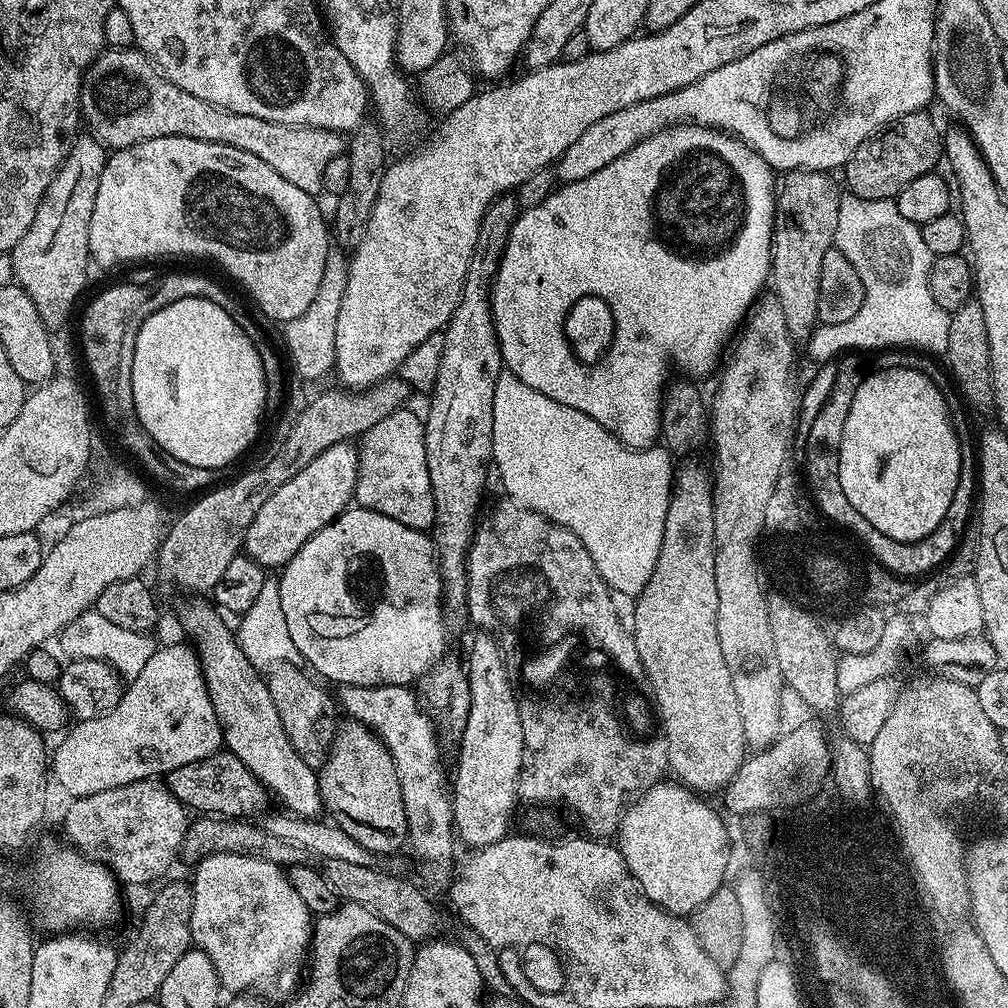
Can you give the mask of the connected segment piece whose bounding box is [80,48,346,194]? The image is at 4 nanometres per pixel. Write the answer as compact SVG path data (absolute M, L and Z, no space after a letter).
M113 48L97 56L84 73L80 87L80 111L87 131L108 150L129 148L150 138L185 136L234 146L262 158L270 170L278 170L286 182L313 194L324 192L324 175L330 158L345 155L346 140L329 128L277 124L239 110L227 112L188 88L179 88L151 59L132 48Z

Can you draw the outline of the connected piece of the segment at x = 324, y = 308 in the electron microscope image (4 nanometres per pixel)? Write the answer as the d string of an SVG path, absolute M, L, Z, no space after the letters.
M329 255L326 270L323 271L322 282L314 302L306 308L301 316L285 323L284 338L288 352L295 365L295 370L306 380L322 377L335 367L334 334L337 332L338 311L341 310L342 298L345 297L346 282L348 281L347 259Z

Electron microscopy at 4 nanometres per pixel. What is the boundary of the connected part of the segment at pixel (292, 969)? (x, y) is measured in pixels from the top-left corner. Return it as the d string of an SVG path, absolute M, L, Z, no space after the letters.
M216 852L204 857L193 872L192 943L214 962L221 985L253 988L256 994L277 992L280 998L295 993L310 952L314 916L298 898L287 871L256 854Z

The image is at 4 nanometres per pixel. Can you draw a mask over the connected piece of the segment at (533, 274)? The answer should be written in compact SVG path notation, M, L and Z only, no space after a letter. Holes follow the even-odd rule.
M676 126L661 135L638 142L620 158L614 158L614 162L610 162L602 170L590 174L590 178L582 178L569 184L561 183L541 204L523 209L516 225L510 230L492 282L492 321L500 343L503 367L522 378L522 382L526 382L528 386L534 386L542 394L554 398L554 402L562 402L564 406L582 410L582 414L594 418L594 422L612 432L628 448L651 448L657 443L661 435L661 409L666 381L664 382L664 374L658 368L624 368L624 354L674 352L680 367L696 376L706 375L715 366L720 351L722 356L734 333L745 323L748 313L765 291L772 270L772 233L778 212L778 180L777 177L776 180L772 177L775 176L774 169L754 149L729 133L703 126L693 127L690 129L693 132L686 129L684 126ZM584 295L601 296L610 307L614 307L615 324L618 325L616 345L619 353L608 356L608 361L604 360L604 363L597 361L591 366L580 362L564 333L564 320L568 311Z

